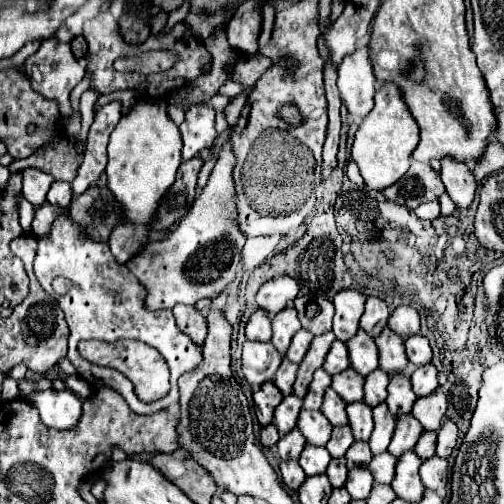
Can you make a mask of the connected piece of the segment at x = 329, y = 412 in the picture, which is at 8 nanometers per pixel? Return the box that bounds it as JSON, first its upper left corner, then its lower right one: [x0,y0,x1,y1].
[321,387,347,427]

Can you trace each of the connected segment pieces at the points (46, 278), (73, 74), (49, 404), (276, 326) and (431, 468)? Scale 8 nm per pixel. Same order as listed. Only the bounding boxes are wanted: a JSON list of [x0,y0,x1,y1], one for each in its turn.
[[35,215,201,415],[25,39,85,115],[27,389,83,431],[271,307,301,357],[421,455,449,493]]

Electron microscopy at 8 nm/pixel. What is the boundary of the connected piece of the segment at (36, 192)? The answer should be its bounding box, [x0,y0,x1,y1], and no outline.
[23,169,55,207]

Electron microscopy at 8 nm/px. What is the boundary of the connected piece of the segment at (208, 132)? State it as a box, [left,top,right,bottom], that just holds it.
[179,105,217,161]

